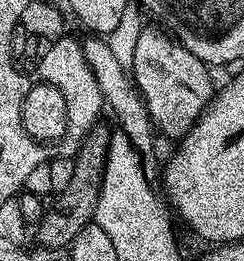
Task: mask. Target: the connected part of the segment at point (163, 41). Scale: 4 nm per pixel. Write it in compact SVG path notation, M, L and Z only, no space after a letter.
M143 30L136 36L131 62L129 58L129 73L139 97L147 106L151 125L160 135L168 134L172 140L190 132L191 126L201 117L213 97L212 71L207 63L197 60L193 52L179 45L167 32Z

